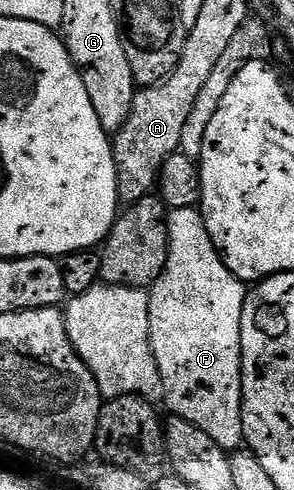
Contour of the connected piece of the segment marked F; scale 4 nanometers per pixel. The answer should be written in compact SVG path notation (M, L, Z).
M181 208L168 213L169 256L165 272L150 287L151 347L163 381L163 398L170 413L189 420L205 436L217 440L225 451L234 452L244 445L243 381L241 380L241 312L245 308L248 287L223 262L219 249L205 228L198 209Z

